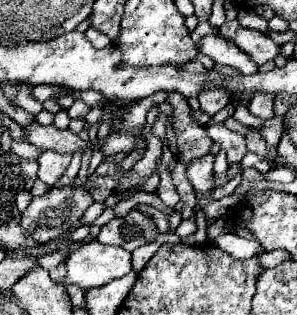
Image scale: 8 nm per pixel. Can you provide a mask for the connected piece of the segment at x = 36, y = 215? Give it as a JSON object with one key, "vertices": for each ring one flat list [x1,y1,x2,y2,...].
{"vertices":[[73,186,51,188,49,194,31,200,31,204,21,214,19,224,21,224,21,228,25,232,29,232,29,236,33,238,33,242,47,244,49,240,63,236,75,220,81,220,81,216,85,214,87,206,91,206,91,202,93,202,91,194,87,190,83,190,83,188,73,188]]}

